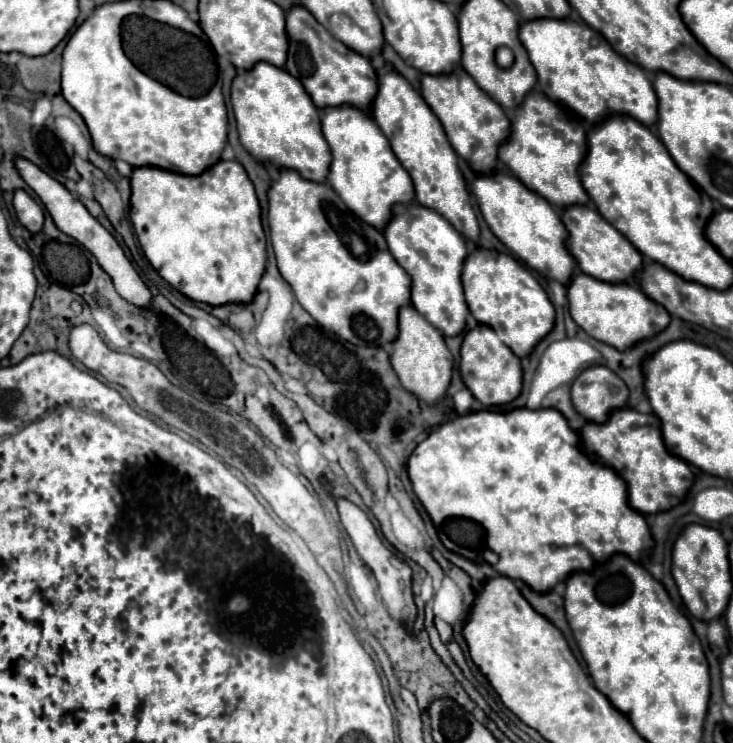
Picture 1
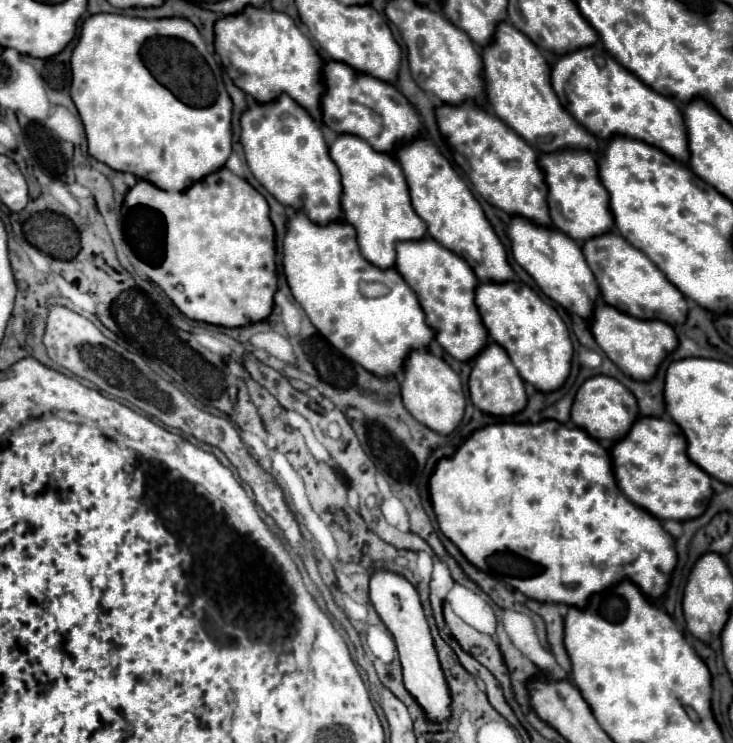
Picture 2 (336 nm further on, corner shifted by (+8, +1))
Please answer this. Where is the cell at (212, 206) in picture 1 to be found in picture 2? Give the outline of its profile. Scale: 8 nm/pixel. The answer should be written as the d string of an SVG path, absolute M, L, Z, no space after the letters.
M222 167L216 173L210 173L208 177L196 181L188 191L162 191L156 185L148 183L148 181L138 181L126 195L124 199L124 235L126 241L134 253L134 269L138 273L142 273L144 277L148 277L150 281L154 281L156 285L162 287L162 291L172 299L172 303L188 317L194 321L204 321L204 323L212 323L212 325L222 325L222 327L244 327L256 321L264 321L270 311L272 311L272 295L276 291L276 249L274 249L274 227L268 219L268 203L264 199L262 193L258 193L256 189L252 189L252 185L248 181L244 181L242 177L234 175L230 169Z

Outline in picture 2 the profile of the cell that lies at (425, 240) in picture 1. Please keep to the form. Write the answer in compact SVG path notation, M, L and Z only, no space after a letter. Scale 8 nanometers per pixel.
M432 237L420 241L400 241L396 245L396 269L404 281L414 289L424 313L426 323L436 333L436 341L458 361L472 361L488 343L488 333L482 325L480 313L474 305L474 289L478 285L470 265L444 249Z

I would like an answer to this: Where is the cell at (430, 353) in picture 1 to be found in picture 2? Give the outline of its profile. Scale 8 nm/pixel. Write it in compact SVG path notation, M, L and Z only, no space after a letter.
M412 349L404 361L402 401L416 421L442 435L448 435L456 429L456 425L462 421L466 405L458 373L444 359L434 357L426 349Z

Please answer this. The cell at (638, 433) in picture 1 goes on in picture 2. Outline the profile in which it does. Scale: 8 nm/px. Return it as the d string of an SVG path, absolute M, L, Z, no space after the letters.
M658 417L636 419L636 425L614 445L612 461L616 481L624 495L654 517L684 521L704 513L712 495L710 475L688 459L686 437L672 421Z

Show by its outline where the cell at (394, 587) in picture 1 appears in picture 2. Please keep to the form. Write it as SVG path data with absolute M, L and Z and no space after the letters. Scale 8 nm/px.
M376 569L376 573L372 573L370 577L370 603L374 605L382 623L388 627L396 641L404 671L404 687L424 709L424 715L430 723L448 721L452 715L452 695L440 667L434 639L430 635L430 627L424 617L416 589L412 589L412 583L398 573L388 573L388 569Z

